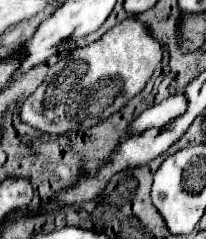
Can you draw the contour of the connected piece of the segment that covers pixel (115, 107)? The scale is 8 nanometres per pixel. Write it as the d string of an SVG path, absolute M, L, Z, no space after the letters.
M125 18L99 40L75 48L69 56L59 60L43 84L21 106L21 120L51 136L97 126L113 114L119 114L147 86L161 58L161 44L151 36L147 26L135 18Z

